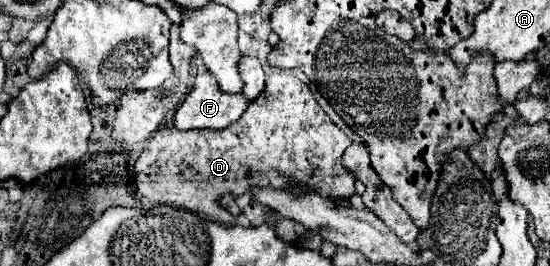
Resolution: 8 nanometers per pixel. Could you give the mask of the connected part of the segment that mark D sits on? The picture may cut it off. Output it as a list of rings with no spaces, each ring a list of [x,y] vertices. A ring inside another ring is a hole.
[[[274,73],[266,77],[266,89],[244,115],[222,131],[158,129],[134,163],[136,187],[152,203],[190,209],[228,225],[230,213],[218,205],[220,197],[238,197],[252,187],[288,189],[298,181],[322,197],[352,197],[354,175],[342,163],[342,153],[350,143],[316,103],[306,83],[290,73]]]

